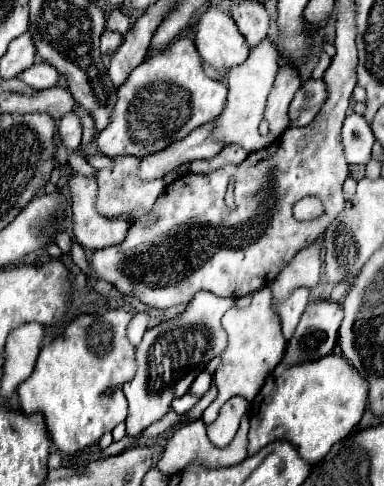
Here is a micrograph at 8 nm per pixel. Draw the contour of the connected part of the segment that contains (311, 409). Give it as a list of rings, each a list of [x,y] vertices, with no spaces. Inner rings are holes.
[[[328,354],[296,366],[280,362],[252,400],[248,454],[256,454],[274,440],[288,440],[308,464],[316,464],[330,452],[332,444],[346,438],[360,422],[366,400],[366,382],[340,356]]]

